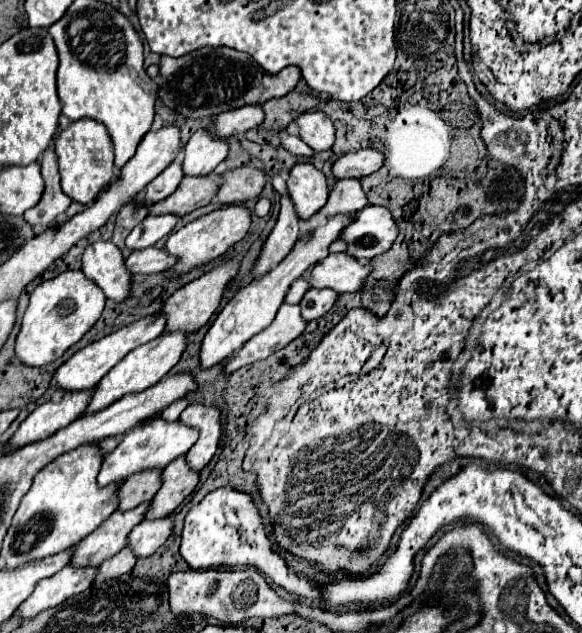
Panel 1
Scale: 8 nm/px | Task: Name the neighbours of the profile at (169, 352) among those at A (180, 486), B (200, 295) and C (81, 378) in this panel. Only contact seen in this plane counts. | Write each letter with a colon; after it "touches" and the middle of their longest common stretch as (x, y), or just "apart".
A: apart
B: touches (176, 331)
C: touches (125, 356)

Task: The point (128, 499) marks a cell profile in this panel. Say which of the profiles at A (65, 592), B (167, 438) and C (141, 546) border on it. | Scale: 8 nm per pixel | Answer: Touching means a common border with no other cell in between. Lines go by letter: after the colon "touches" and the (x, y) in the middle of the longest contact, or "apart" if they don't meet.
A: apart
B: touches (139, 472)
C: apart

